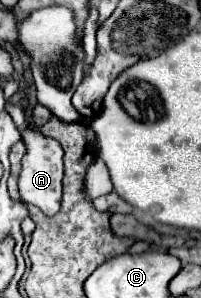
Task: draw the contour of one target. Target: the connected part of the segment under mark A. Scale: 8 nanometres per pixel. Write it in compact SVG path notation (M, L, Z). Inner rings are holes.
M29 124L21 131L26 145L26 154L22 159L19 176L19 194L21 199L42 209L44 215L54 215L60 209L60 195L62 195L62 147L54 139L48 139L36 131L33 124Z

